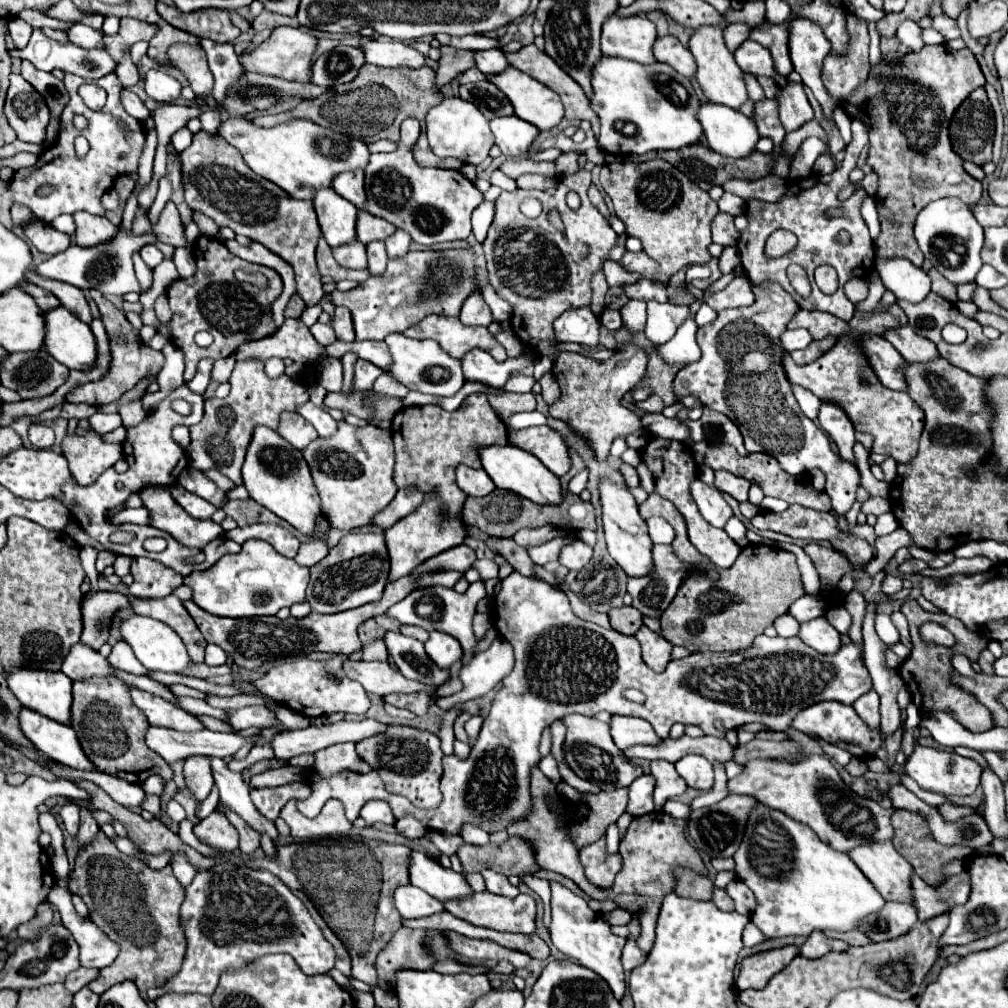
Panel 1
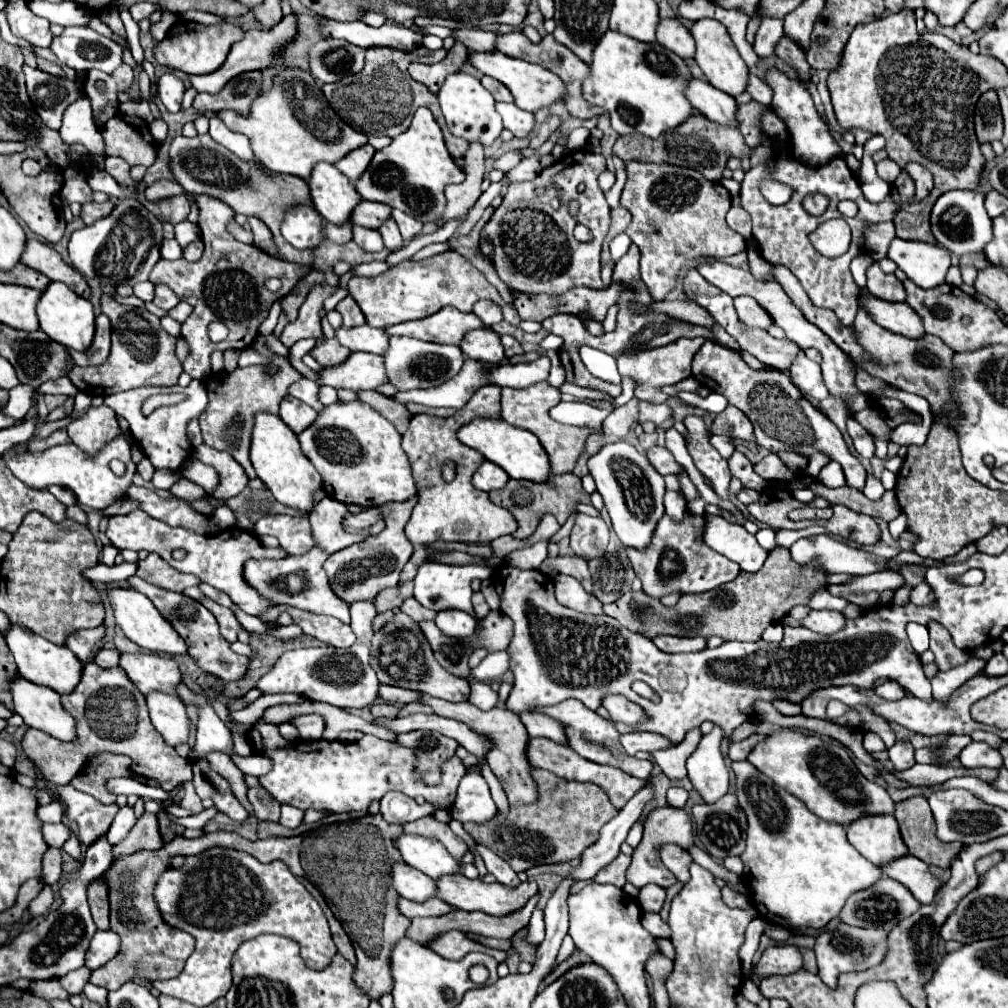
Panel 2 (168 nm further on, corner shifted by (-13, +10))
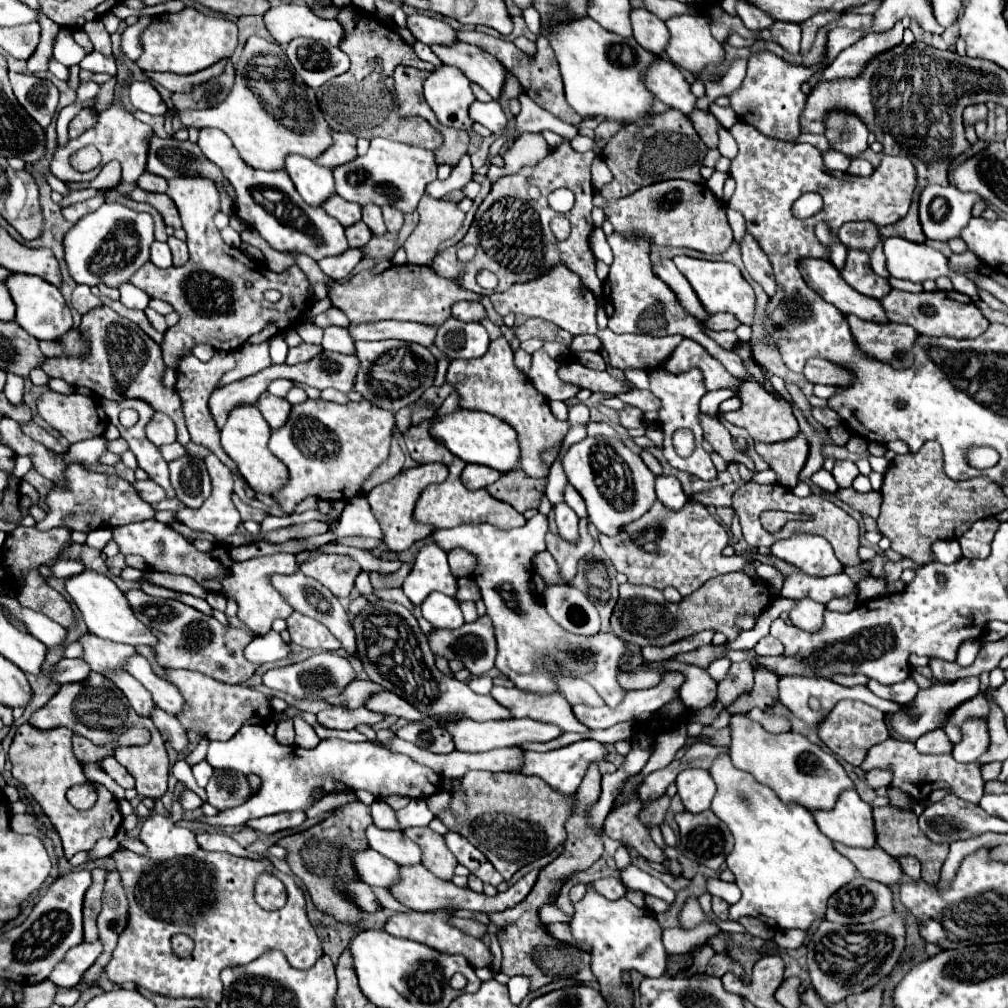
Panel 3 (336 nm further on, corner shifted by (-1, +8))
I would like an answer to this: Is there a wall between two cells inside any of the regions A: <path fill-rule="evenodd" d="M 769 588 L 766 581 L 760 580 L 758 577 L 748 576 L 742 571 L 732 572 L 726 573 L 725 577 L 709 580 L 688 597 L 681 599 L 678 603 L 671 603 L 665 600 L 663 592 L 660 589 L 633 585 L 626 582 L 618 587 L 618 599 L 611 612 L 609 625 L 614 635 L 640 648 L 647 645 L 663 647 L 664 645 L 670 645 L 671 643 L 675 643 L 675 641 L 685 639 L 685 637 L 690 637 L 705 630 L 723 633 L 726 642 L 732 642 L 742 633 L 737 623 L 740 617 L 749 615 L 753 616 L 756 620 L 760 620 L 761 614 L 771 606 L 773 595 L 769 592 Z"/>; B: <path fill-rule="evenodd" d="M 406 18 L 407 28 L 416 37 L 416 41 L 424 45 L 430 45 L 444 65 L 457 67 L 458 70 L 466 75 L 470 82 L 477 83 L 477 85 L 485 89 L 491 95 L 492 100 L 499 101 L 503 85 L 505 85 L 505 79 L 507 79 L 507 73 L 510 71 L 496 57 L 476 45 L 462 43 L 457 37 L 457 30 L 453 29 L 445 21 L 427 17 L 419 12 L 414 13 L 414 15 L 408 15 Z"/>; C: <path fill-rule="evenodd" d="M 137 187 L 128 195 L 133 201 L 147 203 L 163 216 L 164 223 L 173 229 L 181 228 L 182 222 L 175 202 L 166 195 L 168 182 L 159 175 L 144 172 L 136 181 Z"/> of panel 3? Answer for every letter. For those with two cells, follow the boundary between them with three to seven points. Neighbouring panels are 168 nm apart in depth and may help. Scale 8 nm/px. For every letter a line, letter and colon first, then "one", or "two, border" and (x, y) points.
A: one
B: two, border (459, 39), (448, 46), (440, 44), (430, 45)
C: two, border (137, 186), (142, 190), (165, 194)

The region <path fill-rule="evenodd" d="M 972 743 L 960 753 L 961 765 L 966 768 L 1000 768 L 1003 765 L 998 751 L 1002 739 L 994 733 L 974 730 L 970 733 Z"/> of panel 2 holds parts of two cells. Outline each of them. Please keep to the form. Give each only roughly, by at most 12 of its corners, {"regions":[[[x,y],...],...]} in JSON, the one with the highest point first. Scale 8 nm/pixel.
{"regions":[[[974,730],[970,733],[972,741],[988,743],[1000,749],[1002,739],[994,733]],[[972,741],[960,753],[966,768],[1000,768],[998,749]]]}

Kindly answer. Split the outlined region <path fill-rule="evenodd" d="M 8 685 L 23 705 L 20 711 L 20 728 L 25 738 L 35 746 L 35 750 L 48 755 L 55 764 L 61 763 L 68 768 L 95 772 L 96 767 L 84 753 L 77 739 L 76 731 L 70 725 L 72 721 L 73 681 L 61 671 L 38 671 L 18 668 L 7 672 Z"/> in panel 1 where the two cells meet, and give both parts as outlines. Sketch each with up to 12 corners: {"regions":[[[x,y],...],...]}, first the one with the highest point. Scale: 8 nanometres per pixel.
{"regions":[[[18,668],[8,685],[23,707],[70,725],[73,681]],[[21,708],[21,732],[55,764],[96,771],[71,725]]]}

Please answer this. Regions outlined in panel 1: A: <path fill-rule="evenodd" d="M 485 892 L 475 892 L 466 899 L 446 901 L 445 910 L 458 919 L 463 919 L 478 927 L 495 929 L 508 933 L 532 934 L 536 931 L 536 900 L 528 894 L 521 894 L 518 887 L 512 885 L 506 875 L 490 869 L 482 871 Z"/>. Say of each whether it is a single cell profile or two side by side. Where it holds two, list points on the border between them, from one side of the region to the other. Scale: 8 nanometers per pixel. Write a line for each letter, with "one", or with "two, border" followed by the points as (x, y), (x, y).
A: two, border (485, 891), (511, 897), (520, 894)

